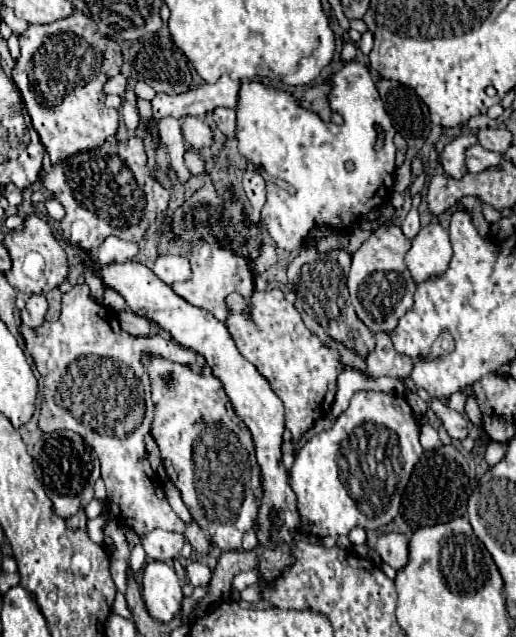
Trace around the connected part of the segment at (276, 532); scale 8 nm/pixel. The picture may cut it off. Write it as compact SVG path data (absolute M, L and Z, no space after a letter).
M127 261L127 263L113 263L101 267L101 279L105 285L117 289L123 299L127 301L127 307L151 319L153 323L159 323L165 331L171 333L171 337L181 343L187 349L193 349L201 353L207 361L207 365L213 369L213 375L223 383L235 413L245 421L249 427L253 441L255 441L255 451L257 451L257 463L263 473L263 499L259 505L259 571L261 571L261 581L271 581L281 575L285 567L293 563L293 541L291 541L291 531L299 527L299 513L295 507L295 493L289 487L289 475L287 469L281 463L281 435L285 429L283 421L283 403L281 399L273 393L269 381L257 373L257 367L245 357L235 347L235 341L231 333L227 331L225 323L217 321L211 313L205 313L205 309L197 309L195 305L189 305L183 297L177 297L173 289L163 283L149 267L137 261Z

